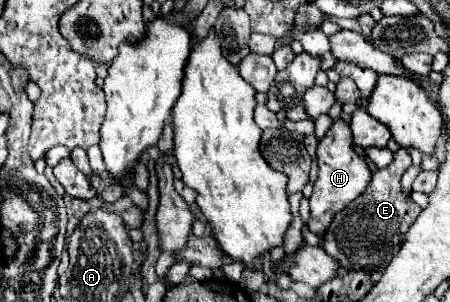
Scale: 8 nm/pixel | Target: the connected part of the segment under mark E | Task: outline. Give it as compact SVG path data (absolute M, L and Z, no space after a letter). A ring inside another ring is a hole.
M398 149L388 167L372 173L366 191L348 203L334 215L330 227L324 233L324 251L348 269L348 271L382 271L392 257L400 251L408 227L416 221L420 207L408 199L400 189L400 177L412 165L412 157L406 149Z

